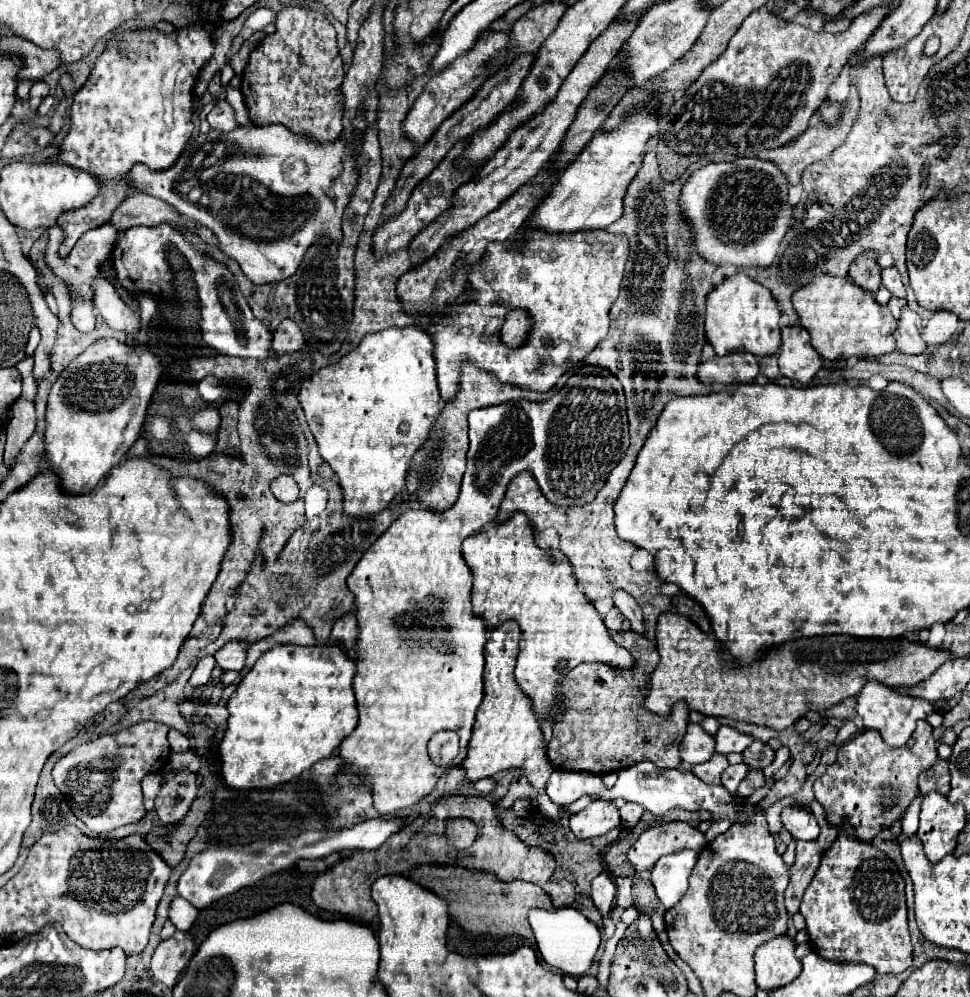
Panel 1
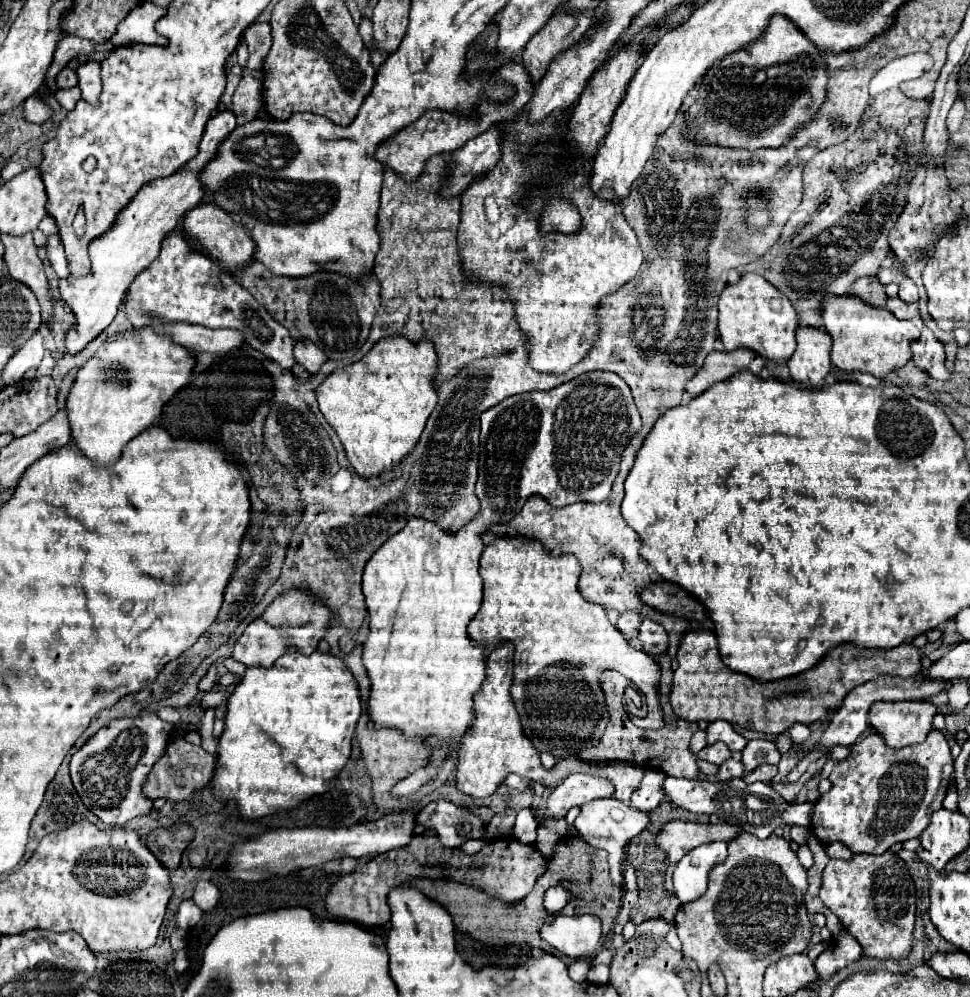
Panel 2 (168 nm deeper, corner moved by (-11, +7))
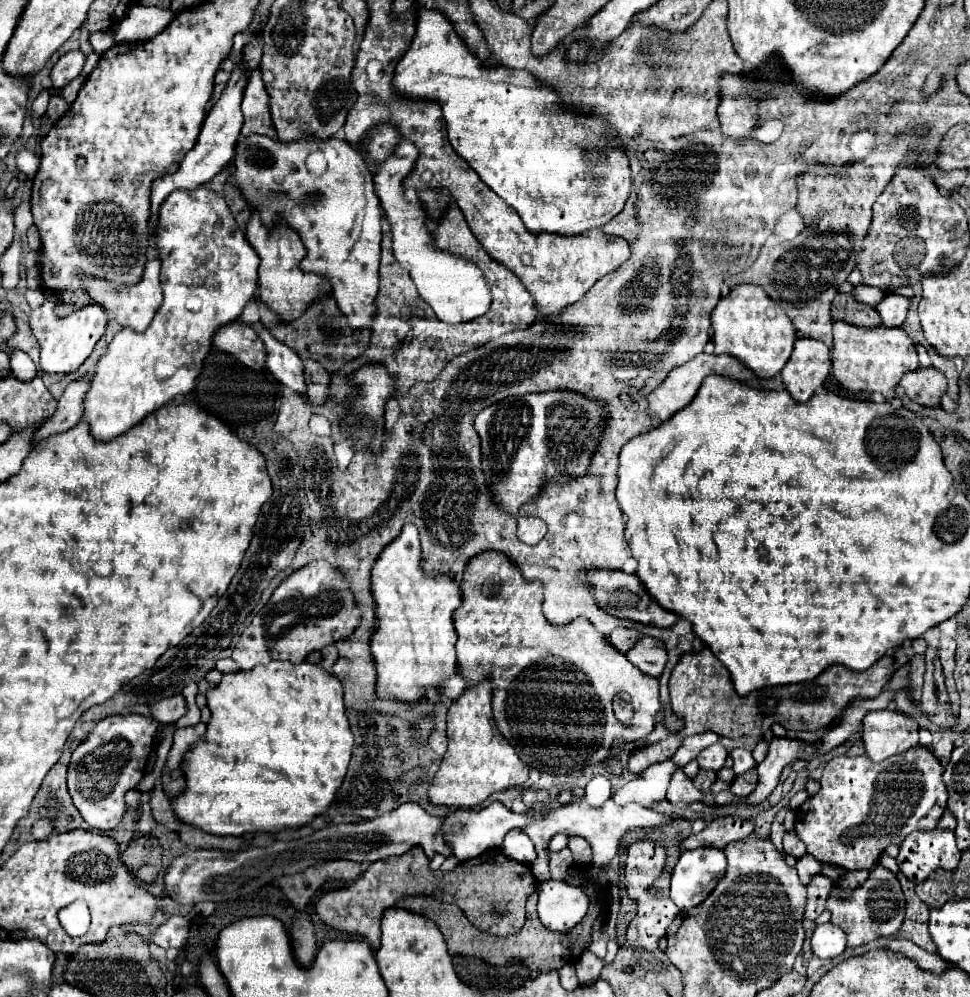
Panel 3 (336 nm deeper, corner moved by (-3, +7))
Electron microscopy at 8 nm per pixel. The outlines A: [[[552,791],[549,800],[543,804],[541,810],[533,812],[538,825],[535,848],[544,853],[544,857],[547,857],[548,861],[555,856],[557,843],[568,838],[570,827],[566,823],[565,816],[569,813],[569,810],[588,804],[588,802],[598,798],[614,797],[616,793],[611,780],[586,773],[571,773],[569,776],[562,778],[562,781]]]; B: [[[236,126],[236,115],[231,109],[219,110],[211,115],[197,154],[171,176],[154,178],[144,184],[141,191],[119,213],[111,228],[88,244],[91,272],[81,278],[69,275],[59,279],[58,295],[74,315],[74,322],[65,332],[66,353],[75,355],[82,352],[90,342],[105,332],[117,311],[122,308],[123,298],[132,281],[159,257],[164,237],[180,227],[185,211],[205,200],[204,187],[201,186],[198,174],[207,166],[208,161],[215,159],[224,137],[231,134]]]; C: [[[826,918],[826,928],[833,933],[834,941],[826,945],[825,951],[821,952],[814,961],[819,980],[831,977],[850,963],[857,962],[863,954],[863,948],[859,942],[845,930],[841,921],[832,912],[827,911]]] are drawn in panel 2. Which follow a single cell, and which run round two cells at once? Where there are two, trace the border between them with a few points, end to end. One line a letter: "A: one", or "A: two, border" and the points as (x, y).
A: two, border (564, 818), (548, 819), (538, 827)
B: one
C: one

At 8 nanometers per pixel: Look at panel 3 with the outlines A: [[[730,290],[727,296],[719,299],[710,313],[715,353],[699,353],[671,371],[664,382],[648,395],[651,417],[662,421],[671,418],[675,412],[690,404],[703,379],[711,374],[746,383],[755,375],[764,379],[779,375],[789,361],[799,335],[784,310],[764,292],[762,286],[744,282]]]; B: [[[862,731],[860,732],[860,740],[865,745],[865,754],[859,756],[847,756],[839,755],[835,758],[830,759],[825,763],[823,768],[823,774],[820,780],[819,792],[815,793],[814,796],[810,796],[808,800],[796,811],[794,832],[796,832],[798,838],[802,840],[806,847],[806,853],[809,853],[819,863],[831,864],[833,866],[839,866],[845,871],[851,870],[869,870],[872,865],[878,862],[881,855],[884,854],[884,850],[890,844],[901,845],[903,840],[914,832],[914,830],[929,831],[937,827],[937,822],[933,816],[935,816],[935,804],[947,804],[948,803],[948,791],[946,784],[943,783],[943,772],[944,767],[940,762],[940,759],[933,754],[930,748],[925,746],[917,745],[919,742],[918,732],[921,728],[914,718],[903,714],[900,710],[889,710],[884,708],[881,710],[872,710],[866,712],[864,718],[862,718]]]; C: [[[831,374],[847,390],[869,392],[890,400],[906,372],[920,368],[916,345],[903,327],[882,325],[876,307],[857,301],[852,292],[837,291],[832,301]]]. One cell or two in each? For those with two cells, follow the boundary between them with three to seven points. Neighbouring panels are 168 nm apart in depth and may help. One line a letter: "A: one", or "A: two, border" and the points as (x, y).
A: two, border (714, 353), (733, 355), (749, 368), (754, 375)
B: two, border (916, 745), (880, 761), (874, 761), (866, 752)
C: two, border (834, 320), (845, 319), (850, 323), (864, 327), (881, 325)

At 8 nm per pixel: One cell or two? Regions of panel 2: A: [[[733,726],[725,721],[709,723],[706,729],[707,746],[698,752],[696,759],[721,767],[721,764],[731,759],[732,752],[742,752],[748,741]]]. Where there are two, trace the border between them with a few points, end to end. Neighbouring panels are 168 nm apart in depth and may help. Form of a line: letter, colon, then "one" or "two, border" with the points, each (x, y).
A: two, border (707, 745), (716, 741), (722, 741), (731, 753)

